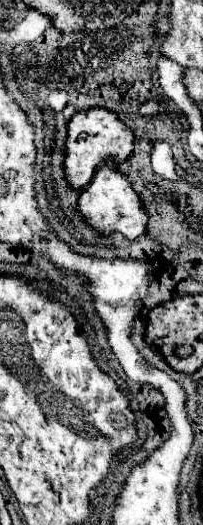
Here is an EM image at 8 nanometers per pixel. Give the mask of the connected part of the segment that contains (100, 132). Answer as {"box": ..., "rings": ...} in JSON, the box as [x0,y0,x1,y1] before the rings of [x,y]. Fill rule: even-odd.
{"box":[63,109,133,191],"rings":[[[89,109],[89,111],[81,111],[75,113],[69,123],[67,123],[67,139],[65,139],[65,159],[63,159],[63,173],[65,173],[65,181],[71,189],[81,191],[85,189],[95,171],[111,161],[115,165],[123,163],[129,155],[133,153],[133,133],[131,129],[127,129],[117,115],[113,115],[107,109]],[[81,133],[85,133],[85,139],[79,139]]]}

